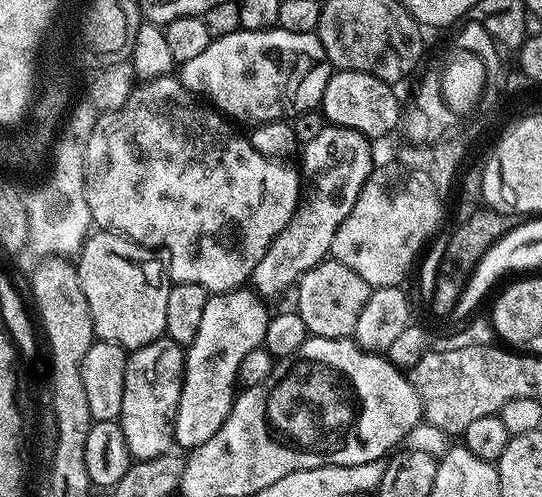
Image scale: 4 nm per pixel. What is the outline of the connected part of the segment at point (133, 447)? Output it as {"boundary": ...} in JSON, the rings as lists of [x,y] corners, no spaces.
{"boundary":[[[167,337],[155,339],[150,345],[142,345],[129,354],[126,385],[122,389],[122,413],[118,422],[133,460],[160,458],[173,450],[185,358],[185,348]]]}

